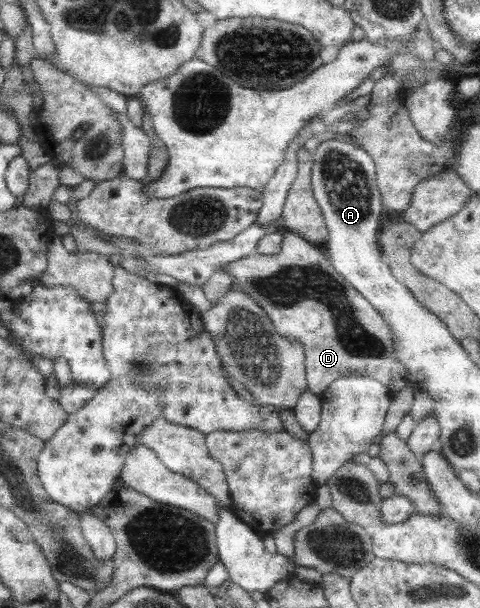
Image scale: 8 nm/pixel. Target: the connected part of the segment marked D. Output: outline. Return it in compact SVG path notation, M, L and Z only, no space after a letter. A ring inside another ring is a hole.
M288 229L282 231L282 236L277 254L257 254L222 266L223 271L232 276L232 286L248 294L266 312L284 339L298 341L304 346L308 390L321 396L336 380L349 376L369 376L384 385L391 394L412 384L406 379L406 369L392 355L393 333L382 314L334 269L331 259L322 248Z

